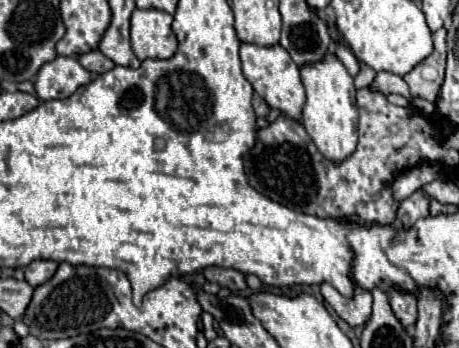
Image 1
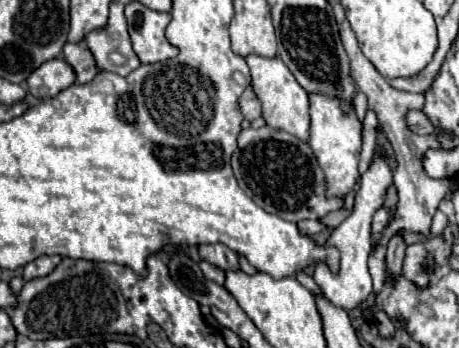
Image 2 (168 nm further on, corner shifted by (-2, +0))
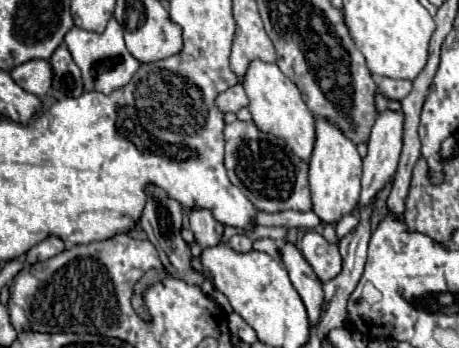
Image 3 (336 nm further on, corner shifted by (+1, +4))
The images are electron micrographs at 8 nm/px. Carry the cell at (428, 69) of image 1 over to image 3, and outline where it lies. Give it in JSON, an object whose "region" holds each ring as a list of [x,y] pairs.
{"region":[[[382,78],[378,84],[378,90],[382,96],[388,100],[402,100],[410,90],[412,82],[410,80],[392,80],[392,78]]]}

